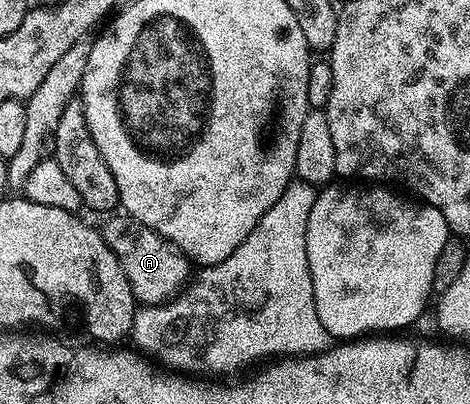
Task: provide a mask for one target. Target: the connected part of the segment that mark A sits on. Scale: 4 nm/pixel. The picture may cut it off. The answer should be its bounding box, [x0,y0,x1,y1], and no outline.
[101,214,193,305]

